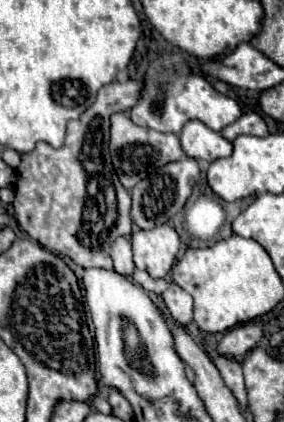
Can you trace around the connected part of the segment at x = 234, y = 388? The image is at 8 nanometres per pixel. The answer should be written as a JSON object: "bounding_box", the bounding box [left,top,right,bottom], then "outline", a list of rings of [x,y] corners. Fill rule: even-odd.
{"bounding_box":[213,356,247,406],"outline":[[[215,356],[213,364],[217,366],[217,370],[221,372],[227,388],[233,392],[233,396],[237,398],[239,406],[247,404],[247,392],[245,392],[245,384],[243,384],[243,372],[241,372],[241,364],[235,362],[229,356]]]}

